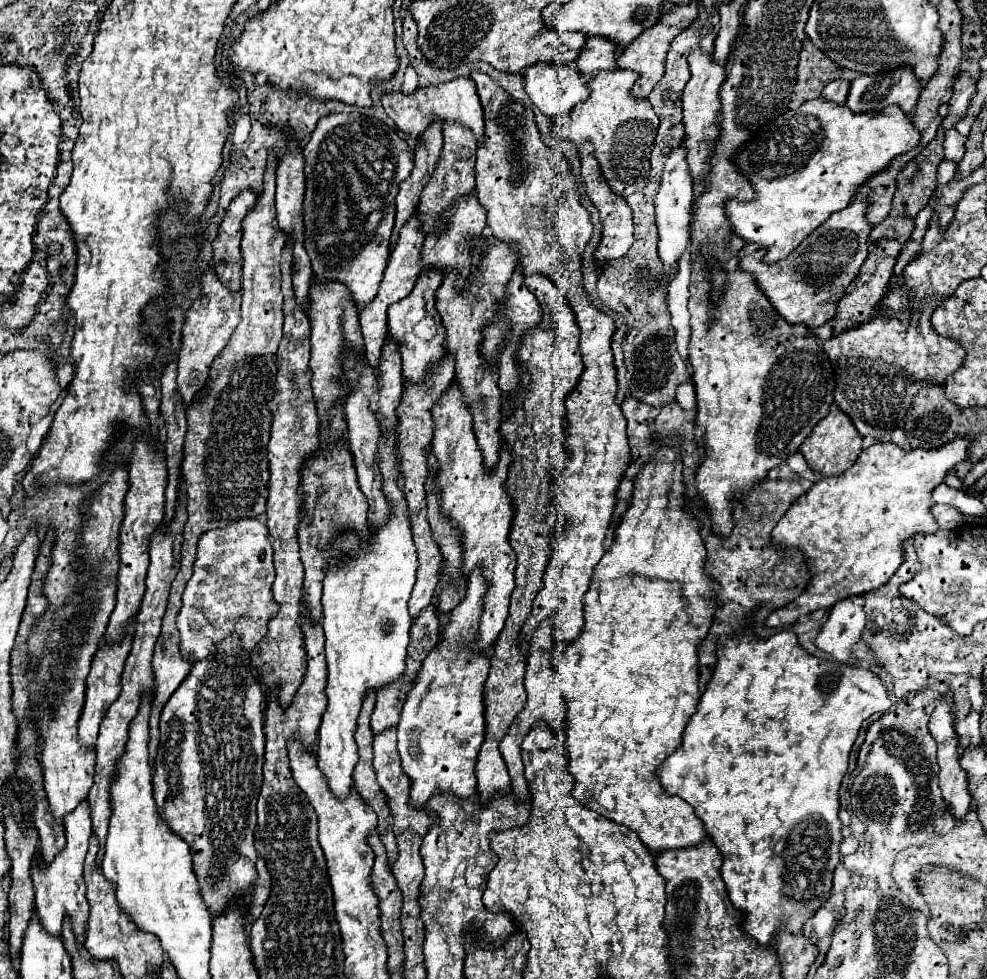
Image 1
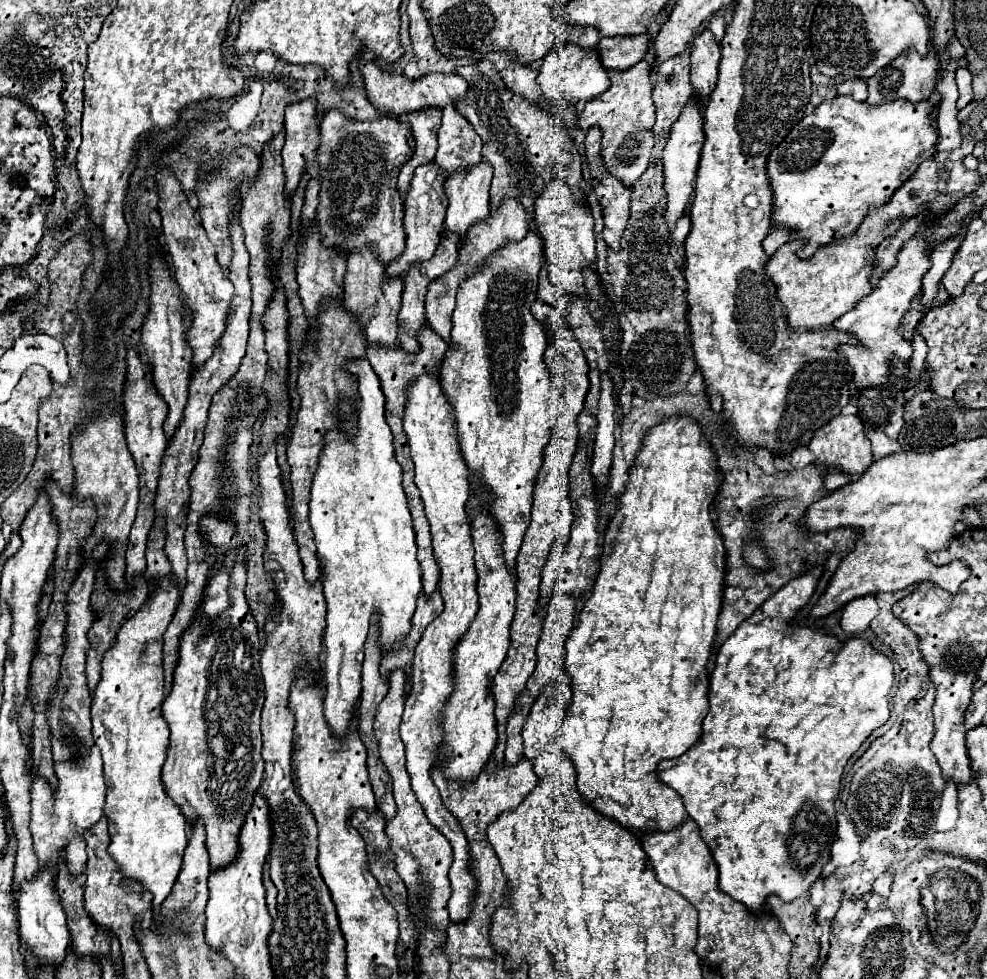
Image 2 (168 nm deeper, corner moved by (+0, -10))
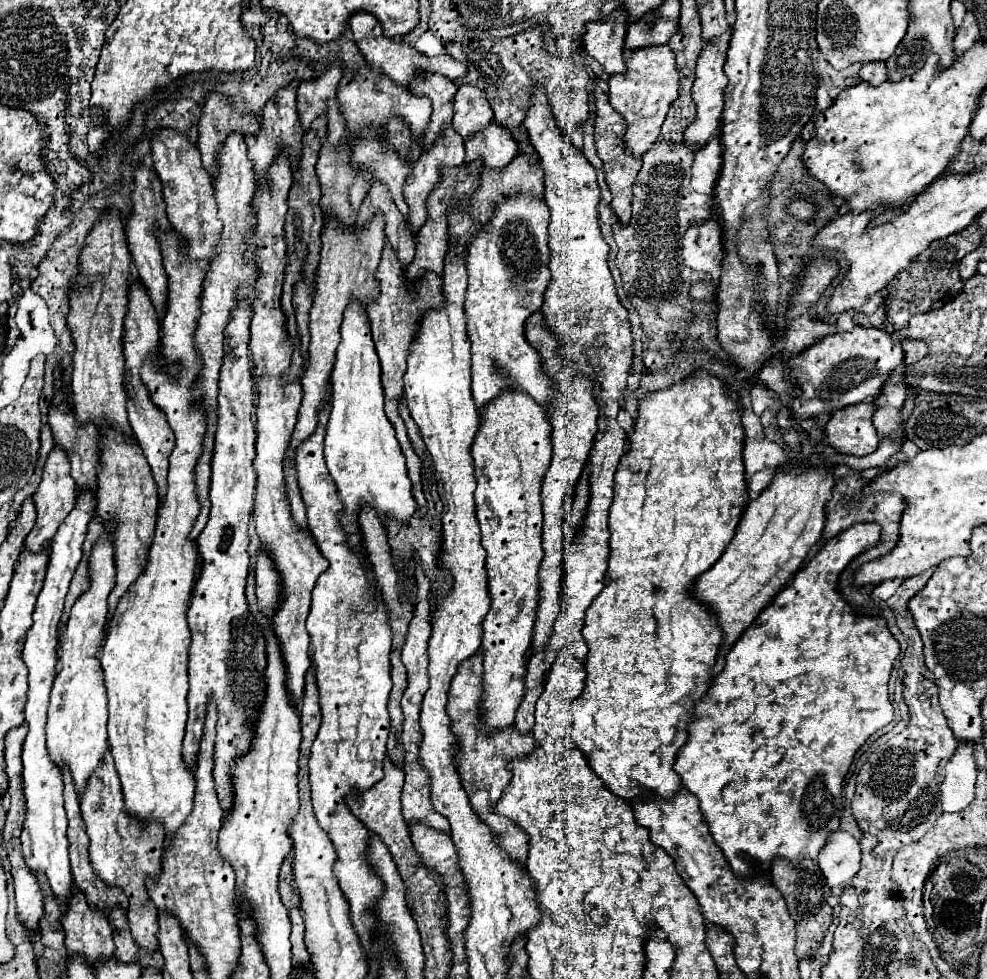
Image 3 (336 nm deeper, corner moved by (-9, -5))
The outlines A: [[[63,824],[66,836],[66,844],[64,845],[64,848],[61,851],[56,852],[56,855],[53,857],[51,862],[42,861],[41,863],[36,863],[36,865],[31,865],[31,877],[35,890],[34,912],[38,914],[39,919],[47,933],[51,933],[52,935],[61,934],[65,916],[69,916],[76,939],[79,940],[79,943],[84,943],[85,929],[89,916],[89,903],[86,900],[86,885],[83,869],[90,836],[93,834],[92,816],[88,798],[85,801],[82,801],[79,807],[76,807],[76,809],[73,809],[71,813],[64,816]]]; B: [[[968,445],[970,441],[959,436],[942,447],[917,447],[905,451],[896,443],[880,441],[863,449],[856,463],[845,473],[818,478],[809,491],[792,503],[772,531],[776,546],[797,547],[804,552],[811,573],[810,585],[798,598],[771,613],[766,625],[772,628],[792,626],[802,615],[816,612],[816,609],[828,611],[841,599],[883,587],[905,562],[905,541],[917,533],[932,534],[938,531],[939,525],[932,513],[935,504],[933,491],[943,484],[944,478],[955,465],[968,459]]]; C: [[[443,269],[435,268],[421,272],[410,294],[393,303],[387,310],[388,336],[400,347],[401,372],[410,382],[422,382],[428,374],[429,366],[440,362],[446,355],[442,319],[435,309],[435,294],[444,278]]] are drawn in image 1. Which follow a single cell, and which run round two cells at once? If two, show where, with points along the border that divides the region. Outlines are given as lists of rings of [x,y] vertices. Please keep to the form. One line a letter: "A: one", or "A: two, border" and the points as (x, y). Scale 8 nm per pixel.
A: one
B: one
C: one

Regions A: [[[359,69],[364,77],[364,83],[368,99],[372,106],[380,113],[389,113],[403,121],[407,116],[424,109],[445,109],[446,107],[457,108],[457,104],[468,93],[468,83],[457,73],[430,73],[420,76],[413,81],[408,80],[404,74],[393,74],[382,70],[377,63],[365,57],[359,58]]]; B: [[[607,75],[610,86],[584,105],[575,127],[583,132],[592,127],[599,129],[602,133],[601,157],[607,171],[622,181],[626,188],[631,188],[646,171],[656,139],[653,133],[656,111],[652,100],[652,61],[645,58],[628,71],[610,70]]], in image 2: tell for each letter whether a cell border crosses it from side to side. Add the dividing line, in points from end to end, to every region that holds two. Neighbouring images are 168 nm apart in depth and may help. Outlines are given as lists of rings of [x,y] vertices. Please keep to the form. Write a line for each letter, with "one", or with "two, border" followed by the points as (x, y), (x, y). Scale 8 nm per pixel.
A: one
B: one

